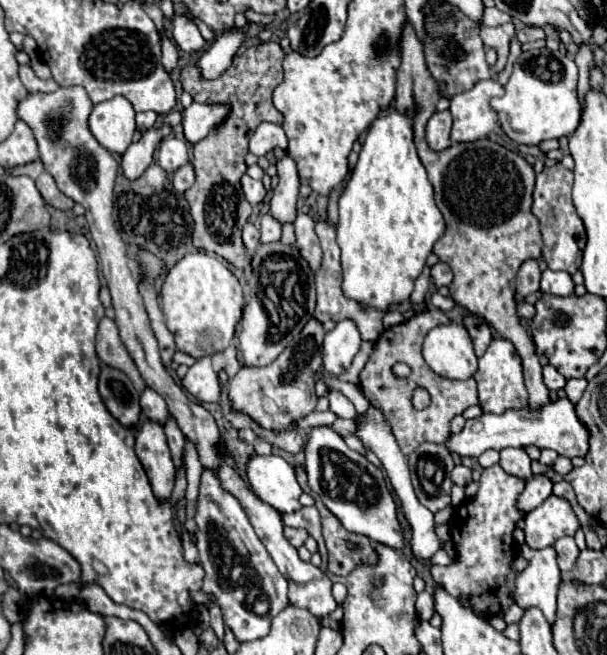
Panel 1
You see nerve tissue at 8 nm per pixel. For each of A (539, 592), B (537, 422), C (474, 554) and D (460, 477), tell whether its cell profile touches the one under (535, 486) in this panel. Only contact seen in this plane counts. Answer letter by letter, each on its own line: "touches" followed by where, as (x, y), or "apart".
A: apart
B: apart
C: touches (518, 498)
D: apart

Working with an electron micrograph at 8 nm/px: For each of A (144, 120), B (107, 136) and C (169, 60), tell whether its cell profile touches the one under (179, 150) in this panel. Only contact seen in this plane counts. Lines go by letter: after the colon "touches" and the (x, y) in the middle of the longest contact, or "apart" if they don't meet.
A: apart
B: apart
C: apart

